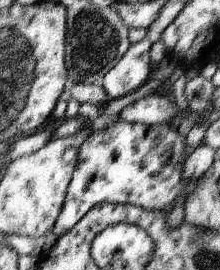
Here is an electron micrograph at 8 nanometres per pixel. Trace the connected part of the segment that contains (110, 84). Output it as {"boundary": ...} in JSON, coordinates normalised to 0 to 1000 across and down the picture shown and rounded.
{"boundary":[[[668,137],[595,163],[559,215],[486,267],[459,315],[495,370],[568,359],[677,296],[677,281],[691,281],[677,178],[686,156]]]}

